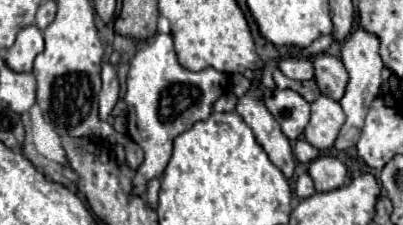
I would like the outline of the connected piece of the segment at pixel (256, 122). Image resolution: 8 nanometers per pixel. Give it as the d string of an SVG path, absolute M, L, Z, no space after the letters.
M252 84L252 90L244 94L236 106L236 112L244 118L244 122L252 128L256 140L266 150L270 160L282 170L286 178L292 178L294 174L294 152L290 148L288 138L282 134L278 122L264 110L264 102L258 100L262 92Z

